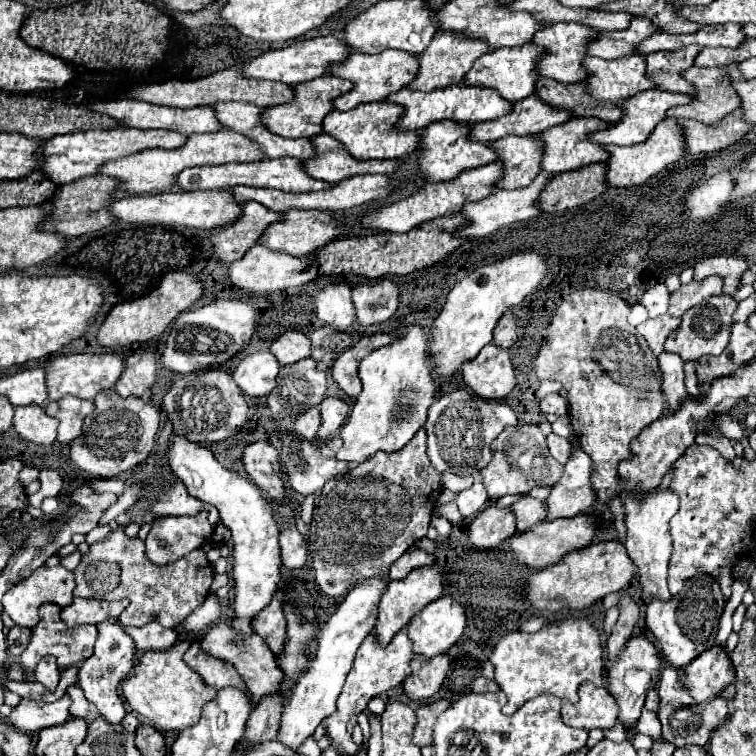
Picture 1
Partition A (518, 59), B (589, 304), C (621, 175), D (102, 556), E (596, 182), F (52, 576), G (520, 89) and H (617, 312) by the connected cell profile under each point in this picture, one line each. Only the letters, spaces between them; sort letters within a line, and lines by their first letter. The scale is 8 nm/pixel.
A G
B H
C
D
E
F

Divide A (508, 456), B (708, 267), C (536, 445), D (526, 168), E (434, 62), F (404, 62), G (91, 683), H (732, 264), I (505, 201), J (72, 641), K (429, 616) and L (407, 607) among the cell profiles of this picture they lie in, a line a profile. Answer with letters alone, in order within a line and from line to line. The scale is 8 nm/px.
A C
B H
D
E
F
G
I
J
K
L

